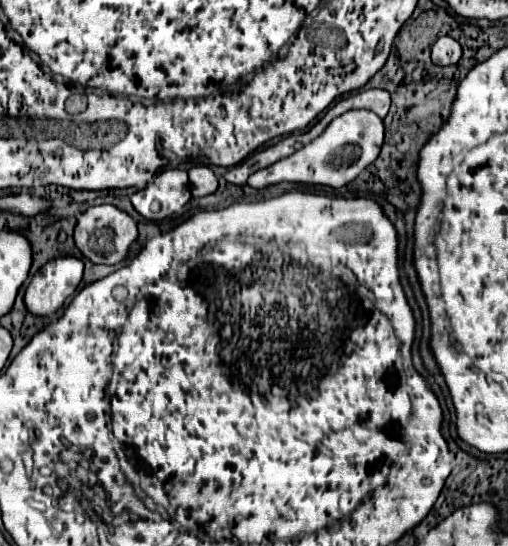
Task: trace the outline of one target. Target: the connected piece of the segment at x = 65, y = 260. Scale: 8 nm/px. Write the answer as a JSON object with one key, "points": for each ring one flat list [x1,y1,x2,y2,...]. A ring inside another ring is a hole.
{"points":[[56,257,48,261,30,281,24,303,34,315,50,315,76,293,84,273,78,257]]}

